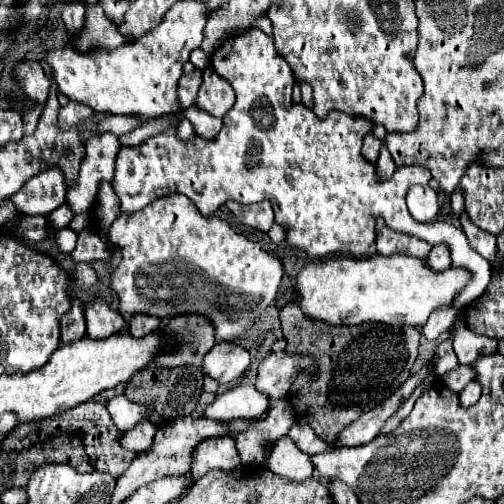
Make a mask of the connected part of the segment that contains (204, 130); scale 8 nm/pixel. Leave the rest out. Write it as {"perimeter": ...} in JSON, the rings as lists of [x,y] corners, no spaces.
{"perimeter":[[[196,105],[184,109],[181,113],[182,118],[192,119],[192,123],[196,123],[196,133],[204,139],[214,139],[220,129],[222,129],[222,119],[208,115],[206,111],[200,111]]]}

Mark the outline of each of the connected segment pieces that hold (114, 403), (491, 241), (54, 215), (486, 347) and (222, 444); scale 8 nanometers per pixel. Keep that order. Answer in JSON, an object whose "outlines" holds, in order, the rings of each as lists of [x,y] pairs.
{"outlines":[[[[124,395],[110,399],[106,407],[114,425],[122,433],[126,433],[128,429],[134,429],[134,425],[138,425],[140,421],[148,421],[148,407],[140,407],[140,403],[134,405]]],[[[464,213],[460,215],[460,221],[462,221],[462,227],[464,227],[464,233],[468,237],[468,243],[474,251],[478,251],[490,265],[496,261],[496,255],[498,255],[498,249],[496,249],[496,237],[488,235],[486,231],[480,231],[474,227],[474,223],[468,223],[468,219],[464,219]]],[[[62,203],[56,211],[52,211],[50,215],[48,215],[48,219],[50,219],[50,225],[54,227],[54,229],[62,229],[62,227],[68,227],[68,223],[72,221],[72,211],[70,211],[70,207],[66,205],[66,203]]],[[[456,327],[454,337],[456,337],[454,339],[456,355],[458,355],[458,361],[462,365],[474,363],[478,357],[490,355],[490,353],[498,351],[498,339],[484,337],[484,335],[476,335],[476,333],[468,331],[466,327]]],[[[208,437],[192,449],[192,461],[188,477],[192,485],[210,469],[234,469],[240,465],[240,457],[230,437]]]]}

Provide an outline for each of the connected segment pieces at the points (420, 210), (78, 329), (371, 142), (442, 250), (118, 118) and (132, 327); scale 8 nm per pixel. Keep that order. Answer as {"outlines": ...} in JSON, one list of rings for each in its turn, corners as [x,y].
{"outlines":[[[[412,185],[406,195],[408,209],[412,217],[420,223],[430,223],[438,215],[436,191],[430,185]]],[[[72,301],[72,309],[64,315],[64,319],[60,319],[60,327],[62,327],[62,343],[72,343],[78,341],[86,335],[86,327],[84,327],[84,311],[80,301]]],[[[368,133],[368,135],[364,137],[362,155],[364,155],[364,157],[370,161],[370,163],[376,163],[378,153],[380,153],[380,145],[382,145],[382,141],[380,141],[380,139],[376,139],[372,133]]],[[[440,243],[440,245],[434,245],[430,255],[428,255],[428,265],[434,269],[434,271],[444,271],[450,267],[450,249],[446,243]]],[[[106,115],[102,121],[98,121],[96,133],[114,133],[114,135],[124,135],[136,127],[140,127],[144,121],[138,115]]],[[[132,315],[130,323],[128,323],[128,331],[136,339],[150,335],[150,333],[156,333],[158,329],[160,329],[160,321],[152,315]]]]}

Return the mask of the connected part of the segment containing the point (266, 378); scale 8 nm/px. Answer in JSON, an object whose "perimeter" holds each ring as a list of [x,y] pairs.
{"perimeter":[[[286,351],[270,353],[260,361],[256,389],[272,401],[284,399],[292,381],[304,367],[308,371],[316,371],[316,363],[312,363],[312,359],[300,359],[300,355],[288,355]]]}

